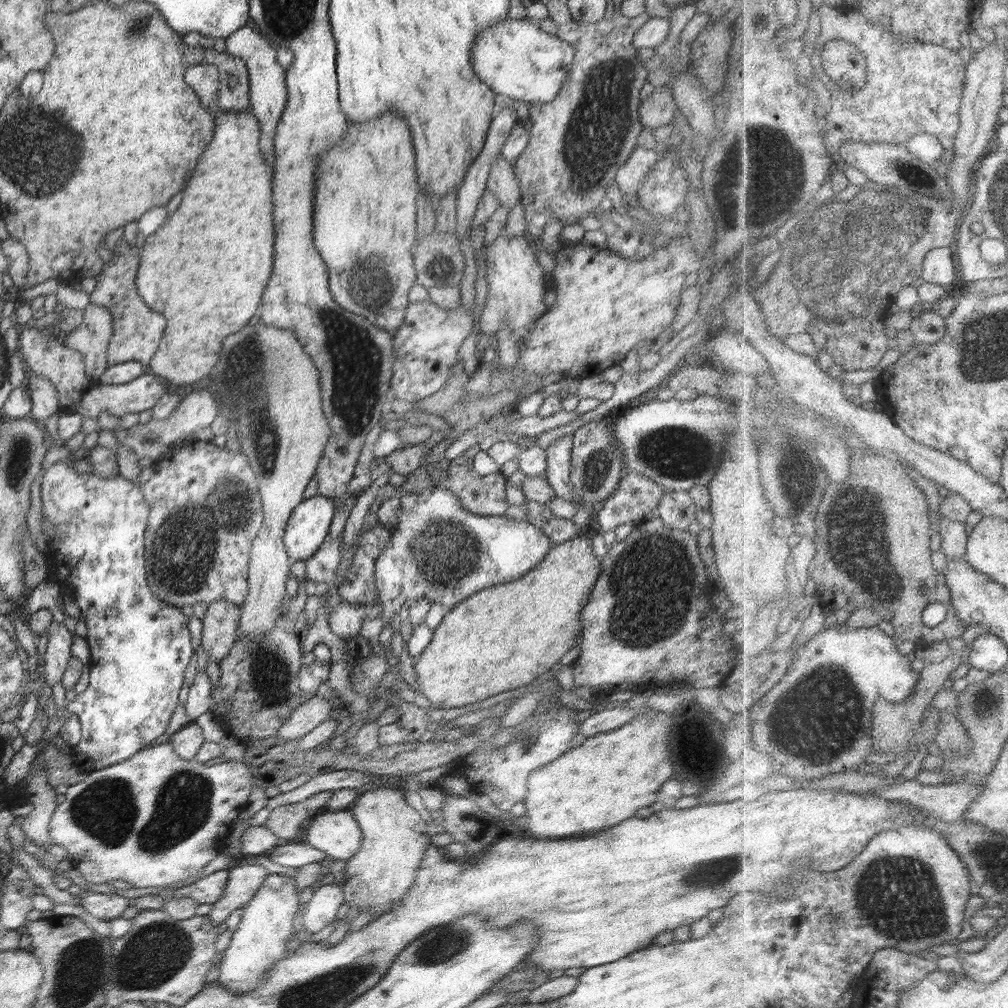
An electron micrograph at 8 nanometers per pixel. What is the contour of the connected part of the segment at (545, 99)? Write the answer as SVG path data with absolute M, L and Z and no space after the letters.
M506 18L476 36L470 58L474 73L495 94L504 94L512 98L512 103L524 107L536 102L548 104L560 95L574 60L574 45L560 40L530 18Z

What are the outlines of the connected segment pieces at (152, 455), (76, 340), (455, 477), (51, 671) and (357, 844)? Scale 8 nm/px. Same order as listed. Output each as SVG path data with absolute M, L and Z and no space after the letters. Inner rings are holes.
M200 390L200 392L192 392L182 400L178 406L178 410L174 410L169 418L163 420L152 419L146 424L135 424L130 428L116 429L113 433L117 440L128 445L138 456L148 456L154 462L160 461L168 451L179 445L184 434L191 434L194 437L203 428L210 426L212 421L219 415L219 408L222 404L218 404L216 396L212 390Z
M90 303L84 309L82 322L72 333L68 333L63 344L82 355L86 374L98 382L108 368L106 352L112 339L112 313L108 309Z
M477 445L472 446L467 454L460 454L460 456L449 461L448 469L445 471L446 477L440 478L441 475L437 473L438 479L434 480L434 484L440 488L446 488L450 492L454 492L454 496L462 502L462 506L480 516L495 516L498 513L504 514L509 506L505 498L505 487L507 477L503 474L481 476L473 469L473 462L475 454L480 452Z
M53 618L47 634L48 643L44 654L43 668L46 674L44 675L46 683L52 686L62 679L66 667L73 661L70 646L72 646L75 633L70 632L63 622Z
M325 810L308 826L306 841L330 859L346 861L360 850L363 837L350 810Z

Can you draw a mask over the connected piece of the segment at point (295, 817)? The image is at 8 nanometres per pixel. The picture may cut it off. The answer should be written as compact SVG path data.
M303 802L278 806L271 809L265 826L286 842L293 842L302 822L309 817Z

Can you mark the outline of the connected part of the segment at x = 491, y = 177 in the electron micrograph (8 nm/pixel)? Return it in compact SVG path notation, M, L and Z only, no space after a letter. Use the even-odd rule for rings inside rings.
M498 156L498 160L492 162L486 182L487 190L492 191L498 198L500 206L506 206L508 210L521 202L522 191L520 191L519 180L514 168L513 162L509 162L503 156Z

